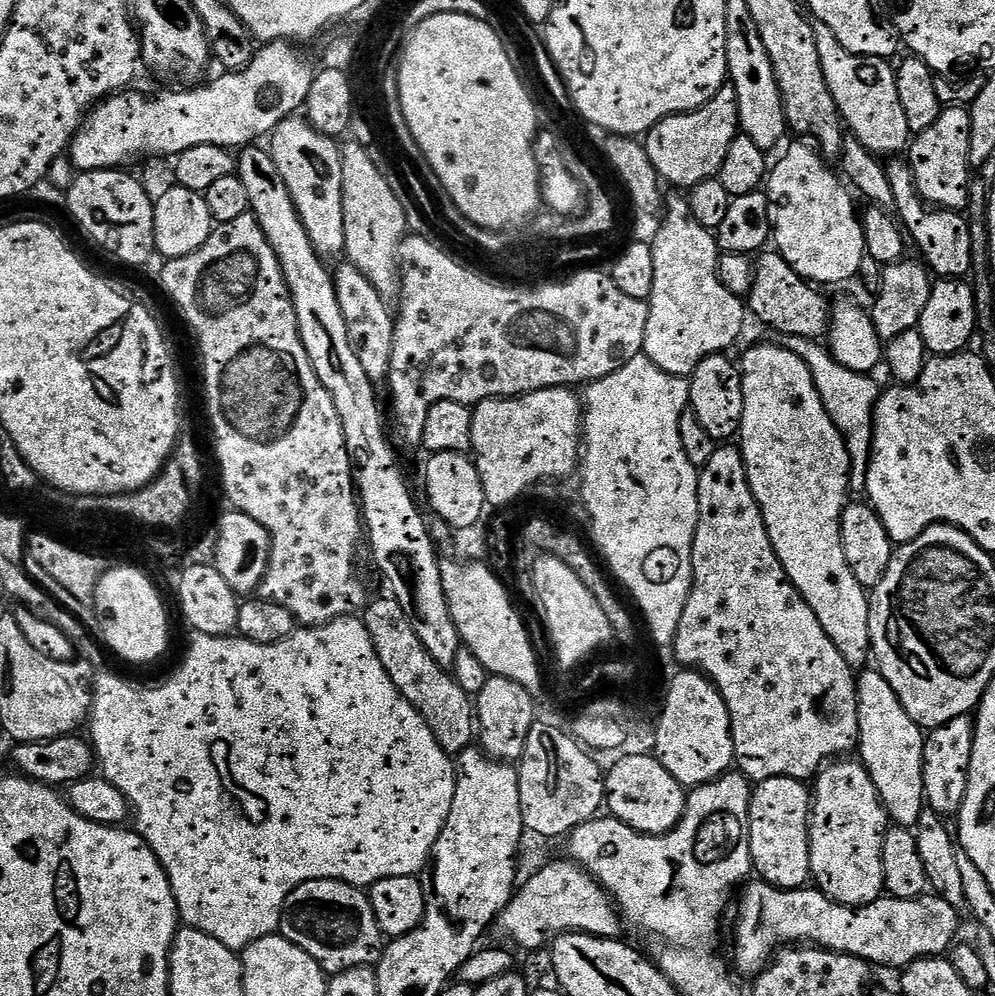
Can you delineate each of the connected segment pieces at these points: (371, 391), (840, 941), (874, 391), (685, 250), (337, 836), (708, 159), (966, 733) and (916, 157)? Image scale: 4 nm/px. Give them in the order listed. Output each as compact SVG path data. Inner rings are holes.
M245 146L239 149L236 161L236 172L242 186L246 186L246 195L250 198L250 211L266 234L274 254L278 254L278 262L282 266L282 274L286 278L286 286L292 295L294 310L298 318L298 330L302 338L302 346L306 346L306 354L310 354L310 362L314 366L314 374L326 386L330 398L334 398L334 406L338 406L338 416L342 418L344 437L348 453L352 459L356 490L360 497L360 511L366 525L366 544L372 547L372 556L376 559L376 568L382 579L388 583L390 596L402 606L406 617L413 624L414 633L422 645L429 651L438 666L451 669L456 655L460 653L462 641L454 620L450 618L450 610L446 596L442 590L440 574L441 559L436 558L437 545L432 539L429 521L424 521L412 492L408 489L408 480L400 469L400 462L384 434L384 416L380 413L380 404L376 401L377 385L362 370L362 362L358 362L358 354L354 354L354 346L350 346L350 338L346 330L346 318L342 318L342 306L338 306L336 282L330 268L327 268L316 247L310 242L310 234L306 234L306 226L302 226L302 218L290 198L290 190L286 190L286 182L282 182L282 174L278 174L278 166L274 166L271 151L264 146Z
M756 878L743 885L739 896L740 913L736 916L736 941L732 944L731 959L735 971L747 978L755 977L768 966L777 951L776 944L796 946L801 942L856 956L872 966L881 964L884 968L903 970L916 960L943 957L957 939L956 931L962 920L961 913L935 894L925 894L919 900L895 900L885 895L873 904L847 908L835 904L815 886L776 888Z
M785 336L783 347L789 348L810 370L814 378L814 386L834 422L834 426L842 434L844 445L848 451L850 461L850 484L853 489L863 489L868 473L868 456L872 452L872 411L876 409L876 399L880 397L881 385L872 381L871 375L863 372L848 370L833 358L831 352L823 343L816 340L807 340L797 336Z
M672 194L676 196L667 197L666 207L663 209L664 221L660 224L660 229L656 232L656 237L650 240L652 258L653 258L653 288L652 293L647 298L648 302L648 317L646 318L646 338L644 339L644 351L643 355L654 362L654 366L658 366L666 374L671 376L683 376L685 378L691 377L692 371L696 369L696 363L699 360L704 360L707 356L723 353L724 348L728 348L736 339L740 336L740 331L744 328L744 312L746 316L746 304L739 295L732 293L727 289L727 286L723 284L719 278L718 266L720 264L721 253L718 251L718 245L716 243L715 235L709 229L704 228L696 221L694 214L690 210L687 199L680 194Z
M359 615L338 616L325 624L297 627L296 631L289 634L285 640L273 644L250 642L236 634L230 636L201 636L196 634L191 638L193 639L192 645L189 646L188 653L185 654L184 661L180 664L180 669L165 684L160 684L157 688L139 688L138 685L131 684L130 681L123 680L120 676L100 676L97 680L95 677L92 711L90 713L90 725L92 724L90 744L94 749L98 768L101 768L99 771L127 798L131 811L134 813L134 820L136 816L135 831L139 832L140 837L151 846L158 862L166 870L168 881L174 890L180 919L187 927L202 930L202 934L210 934L210 938L218 938L218 942L222 942L222 946L226 946L231 952L240 954L243 953L244 949L249 948L254 941L261 940L263 936L271 936L279 929L286 898L300 884L305 884L311 880L341 880L364 890L377 884L382 878L416 876L420 874L420 871L423 873L429 867L432 847L434 842L438 842L438 834L442 834L442 826L446 822L446 818L450 814L450 806L454 802L456 765L453 757L444 752L442 746L438 744L438 738L431 732L430 726L423 720L422 714L402 696L395 688L394 682L387 676L382 662L379 661L378 654L375 653L374 642L371 641L370 634L367 633L363 619Z
M730 86L722 87L701 108L668 116L647 132L642 143L657 177L673 184L673 189L687 190L702 180L713 179L726 162L726 150L738 134L740 115L738 98ZM681 188L681 189L680 189Z
M971 715L959 716L924 737L924 799L927 807L943 818L955 817L966 798L975 729Z
M945 107L938 122L915 137L914 143L907 149L906 160L912 165L916 189L925 202L936 208L964 210L968 207L970 183L970 114L967 107L951 107Z

